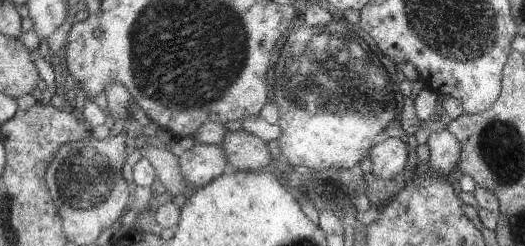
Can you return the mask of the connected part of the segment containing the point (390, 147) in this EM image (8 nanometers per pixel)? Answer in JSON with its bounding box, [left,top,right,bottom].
[369,137,407,180]

